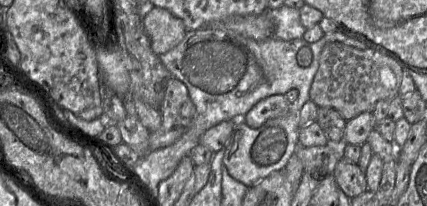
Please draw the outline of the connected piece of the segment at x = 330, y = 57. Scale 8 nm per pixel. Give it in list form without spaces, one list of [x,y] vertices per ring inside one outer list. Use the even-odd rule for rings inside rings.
[[[341,42],[328,43],[321,53],[309,100],[319,108],[336,110],[349,121],[360,113],[372,113],[379,101],[397,97],[403,73],[403,67],[397,60],[378,50],[358,49]]]

